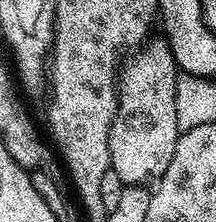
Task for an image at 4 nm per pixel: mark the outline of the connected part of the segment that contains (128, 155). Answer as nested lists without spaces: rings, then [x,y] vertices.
[[[149,41],[143,48],[137,49],[118,71],[118,101],[114,124],[110,128],[110,160],[111,170],[118,172],[125,186],[144,186],[148,181],[151,183],[160,179],[166,172],[170,160],[174,160],[176,141],[182,133],[178,128],[176,111],[178,67],[171,50],[168,49],[167,41],[159,41]]]

